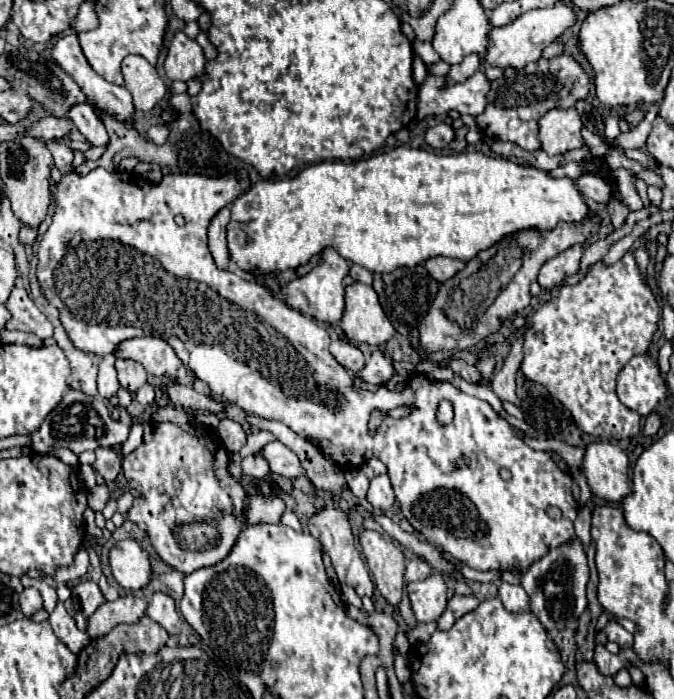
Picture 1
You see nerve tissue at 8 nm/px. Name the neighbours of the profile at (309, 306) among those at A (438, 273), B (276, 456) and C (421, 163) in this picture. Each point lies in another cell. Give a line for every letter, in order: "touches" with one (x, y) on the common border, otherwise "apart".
A: apart
B: apart
C: touches (338, 252)

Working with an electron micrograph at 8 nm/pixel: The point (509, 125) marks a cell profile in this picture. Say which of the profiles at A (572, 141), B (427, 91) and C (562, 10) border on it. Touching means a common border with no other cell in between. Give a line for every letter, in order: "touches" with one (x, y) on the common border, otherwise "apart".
A: touches (544, 115)
B: touches (485, 100)
C: touches (524, 66)

